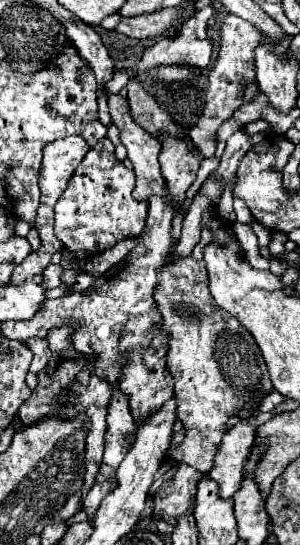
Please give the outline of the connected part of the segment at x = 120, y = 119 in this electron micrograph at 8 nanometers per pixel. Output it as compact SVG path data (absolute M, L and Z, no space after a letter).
M108 96L108 108L110 108L110 116L112 122L120 128L120 140L128 150L128 158L134 164L134 174L136 174L136 188L134 188L134 196L138 200L148 202L150 196L160 196L166 198L166 182L160 174L160 164L158 164L158 154L162 144L158 144L158 138L150 136L148 132L144 132L132 118L130 118L130 108L128 102L122 96Z

